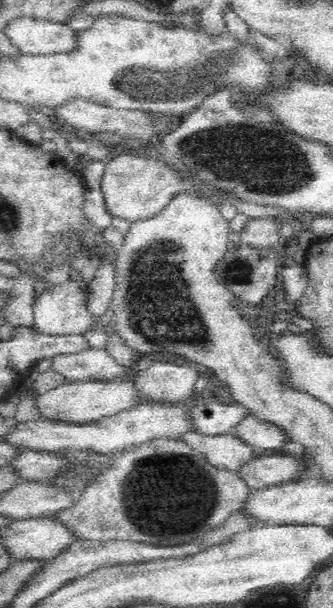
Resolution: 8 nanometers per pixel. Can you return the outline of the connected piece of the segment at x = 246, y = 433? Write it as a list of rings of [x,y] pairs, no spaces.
[[[255,416],[245,418],[234,429],[233,434],[261,451],[279,450],[291,442],[290,437],[278,425]]]

